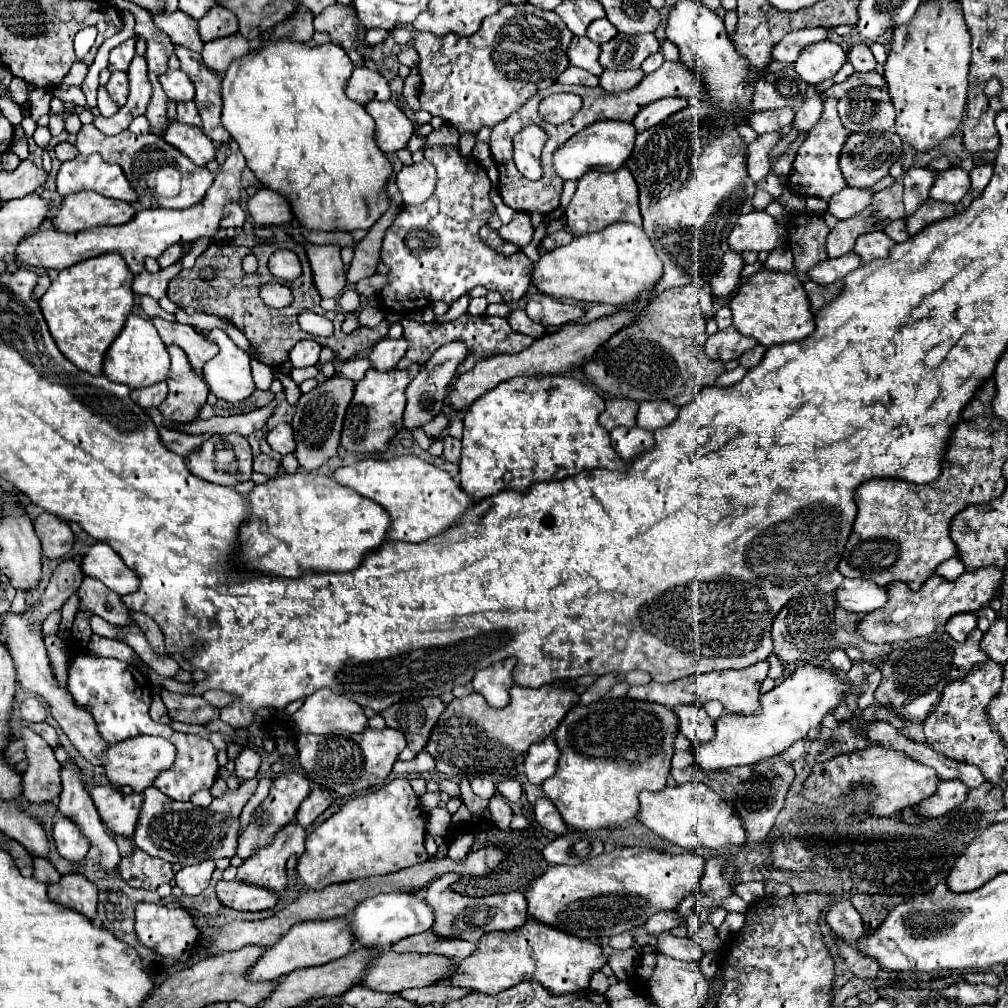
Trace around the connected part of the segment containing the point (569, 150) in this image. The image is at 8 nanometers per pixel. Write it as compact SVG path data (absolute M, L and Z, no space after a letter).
M606 120L606 122L594 122L592 126L584 128L576 136L572 136L560 150L554 154L554 168L558 176L564 180L578 180L590 170L618 170L620 166L626 164L626 160L632 154L634 148L634 138L636 138L636 128L632 122L616 122L616 120Z

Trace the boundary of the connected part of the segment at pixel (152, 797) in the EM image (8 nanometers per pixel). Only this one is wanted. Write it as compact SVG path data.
M256 778L240 782L240 788L236 792L228 790L224 796L214 798L208 808L194 806L192 802L174 802L158 788L148 788L144 792L144 804L136 826L134 844L150 856L158 856L166 862L180 866L198 864L202 860L232 858L236 854L240 812L250 800L250 796L256 792L256 786Z

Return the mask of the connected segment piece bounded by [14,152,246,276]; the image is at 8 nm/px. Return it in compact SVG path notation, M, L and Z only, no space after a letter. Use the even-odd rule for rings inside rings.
M234 152L226 158L224 166L220 168L220 174L216 174L214 184L210 186L206 198L202 200L204 204L194 204L192 208L186 210L140 210L136 212L134 220L130 220L128 224L122 226L98 226L98 228L90 228L78 234L66 234L60 232L56 228L48 228L48 230L38 230L34 234L30 234L28 238L24 238L16 250L14 250L14 260L18 266L26 266L26 268L54 268L54 270L66 270L72 264L78 264L82 260L106 254L106 252L118 252L128 268L132 270L132 274L140 274L144 272L144 258L152 256L158 258L168 246L172 244L180 244L180 242L194 242L200 236L216 236L216 232L220 230L220 220L222 220L222 208L228 200L238 200L240 198L240 172L246 168L246 160L240 152Z

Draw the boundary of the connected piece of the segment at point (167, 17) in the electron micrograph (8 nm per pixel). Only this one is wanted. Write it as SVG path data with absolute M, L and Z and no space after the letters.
M180 10L174 14L156 14L154 24L164 30L178 46L186 46L196 52L200 52L204 46L198 36L198 22Z

